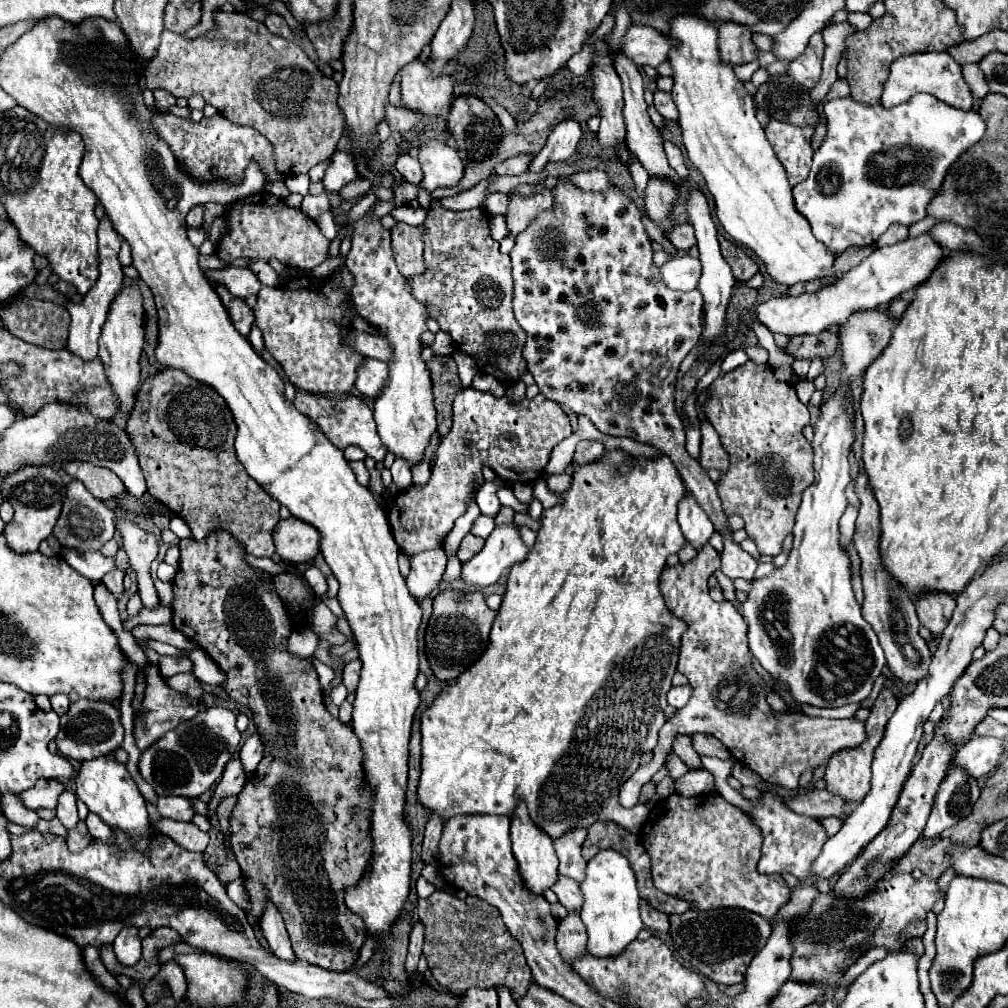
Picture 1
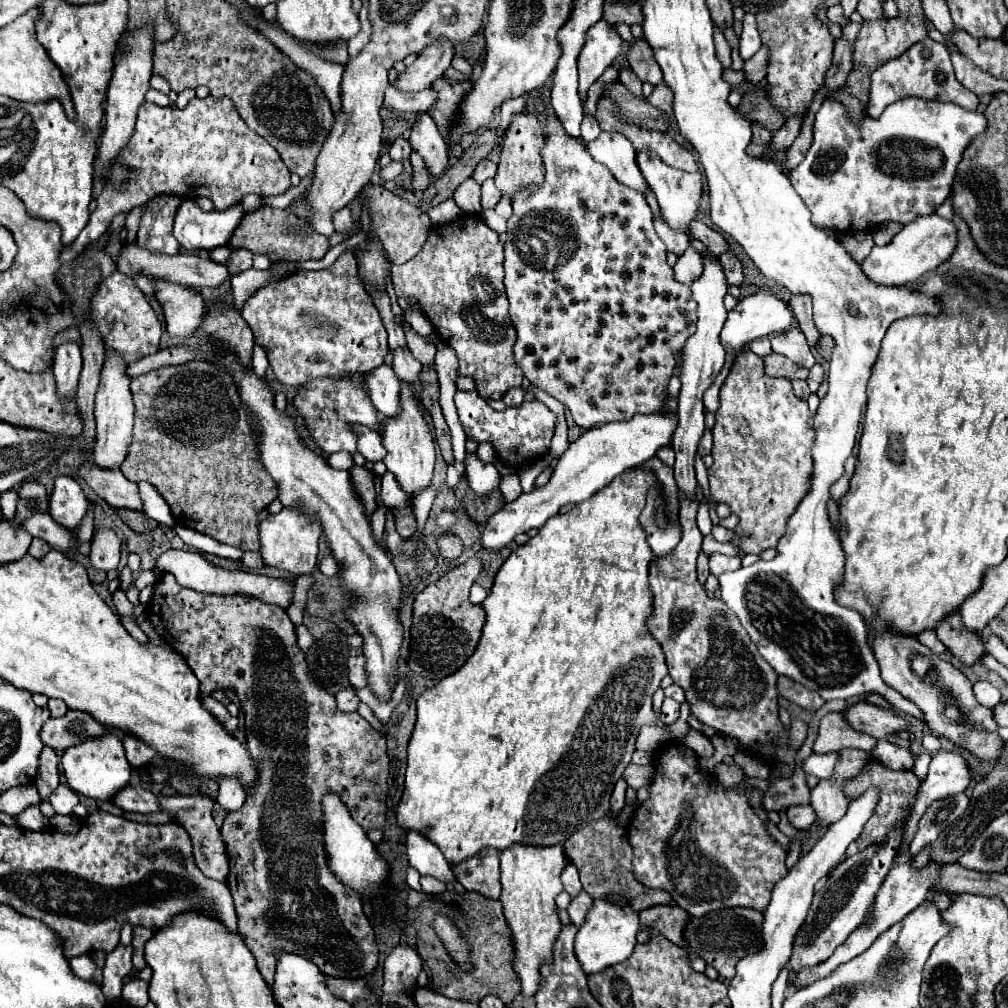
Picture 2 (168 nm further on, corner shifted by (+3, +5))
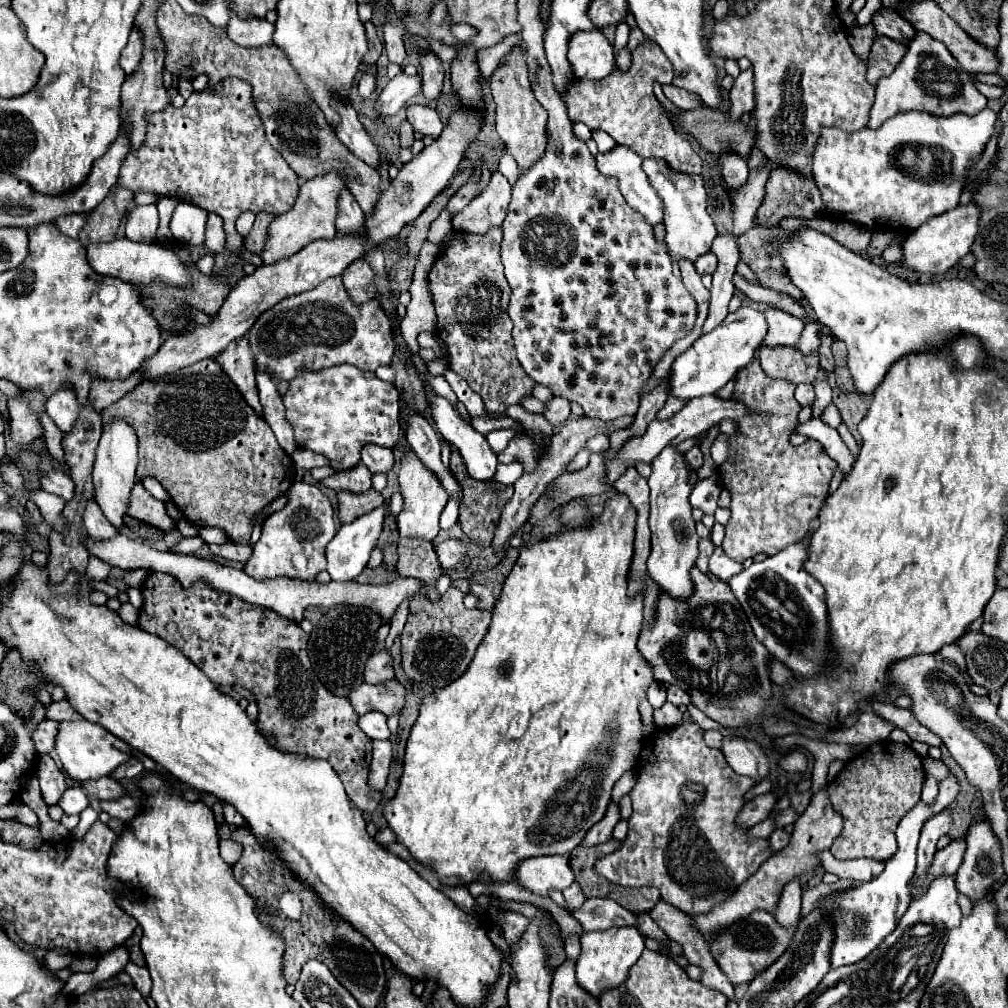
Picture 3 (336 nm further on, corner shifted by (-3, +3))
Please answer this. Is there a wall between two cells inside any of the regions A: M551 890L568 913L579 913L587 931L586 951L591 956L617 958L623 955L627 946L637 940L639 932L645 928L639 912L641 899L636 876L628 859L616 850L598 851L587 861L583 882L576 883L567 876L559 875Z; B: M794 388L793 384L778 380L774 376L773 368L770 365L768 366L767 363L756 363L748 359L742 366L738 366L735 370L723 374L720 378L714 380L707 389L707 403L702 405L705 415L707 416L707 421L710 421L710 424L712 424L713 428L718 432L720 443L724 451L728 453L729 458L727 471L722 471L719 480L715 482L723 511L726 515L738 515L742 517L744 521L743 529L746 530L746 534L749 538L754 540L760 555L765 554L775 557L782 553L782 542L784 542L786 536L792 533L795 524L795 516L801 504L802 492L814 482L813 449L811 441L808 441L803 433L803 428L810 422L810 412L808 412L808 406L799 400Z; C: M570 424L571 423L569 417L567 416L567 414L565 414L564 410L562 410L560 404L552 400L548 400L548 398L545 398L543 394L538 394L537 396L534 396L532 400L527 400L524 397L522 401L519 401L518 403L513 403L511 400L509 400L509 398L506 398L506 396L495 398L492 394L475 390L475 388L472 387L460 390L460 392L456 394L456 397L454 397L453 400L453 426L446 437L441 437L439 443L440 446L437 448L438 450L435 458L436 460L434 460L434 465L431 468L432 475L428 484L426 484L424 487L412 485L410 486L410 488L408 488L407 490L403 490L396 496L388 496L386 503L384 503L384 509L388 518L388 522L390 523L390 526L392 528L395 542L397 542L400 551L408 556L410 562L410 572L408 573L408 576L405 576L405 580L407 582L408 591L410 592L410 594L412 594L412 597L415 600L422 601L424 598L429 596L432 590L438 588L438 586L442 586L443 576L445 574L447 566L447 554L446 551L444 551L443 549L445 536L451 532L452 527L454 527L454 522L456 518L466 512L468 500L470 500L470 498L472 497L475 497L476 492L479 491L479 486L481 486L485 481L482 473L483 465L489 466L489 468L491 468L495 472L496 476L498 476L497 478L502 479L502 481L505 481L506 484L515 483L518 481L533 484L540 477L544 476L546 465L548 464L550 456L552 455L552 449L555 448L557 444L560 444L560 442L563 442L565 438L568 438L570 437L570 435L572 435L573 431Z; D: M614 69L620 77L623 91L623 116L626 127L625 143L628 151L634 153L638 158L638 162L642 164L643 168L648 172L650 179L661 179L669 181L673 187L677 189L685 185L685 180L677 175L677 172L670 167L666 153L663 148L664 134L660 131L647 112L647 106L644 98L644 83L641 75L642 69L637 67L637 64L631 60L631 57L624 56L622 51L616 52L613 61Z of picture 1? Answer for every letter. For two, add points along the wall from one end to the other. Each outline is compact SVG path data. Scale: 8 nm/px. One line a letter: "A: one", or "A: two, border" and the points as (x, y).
A: two, border (579, 883), (578, 887), (583, 900), (579, 912)
B: one
C: two, border (442, 548), (418, 551), (409, 559)
D: one

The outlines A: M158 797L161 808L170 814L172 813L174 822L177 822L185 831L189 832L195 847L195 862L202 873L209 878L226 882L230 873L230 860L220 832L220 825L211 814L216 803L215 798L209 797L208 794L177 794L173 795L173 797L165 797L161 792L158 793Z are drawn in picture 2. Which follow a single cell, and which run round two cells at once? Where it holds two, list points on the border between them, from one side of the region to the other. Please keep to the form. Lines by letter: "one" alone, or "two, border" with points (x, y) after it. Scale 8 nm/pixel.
A: one

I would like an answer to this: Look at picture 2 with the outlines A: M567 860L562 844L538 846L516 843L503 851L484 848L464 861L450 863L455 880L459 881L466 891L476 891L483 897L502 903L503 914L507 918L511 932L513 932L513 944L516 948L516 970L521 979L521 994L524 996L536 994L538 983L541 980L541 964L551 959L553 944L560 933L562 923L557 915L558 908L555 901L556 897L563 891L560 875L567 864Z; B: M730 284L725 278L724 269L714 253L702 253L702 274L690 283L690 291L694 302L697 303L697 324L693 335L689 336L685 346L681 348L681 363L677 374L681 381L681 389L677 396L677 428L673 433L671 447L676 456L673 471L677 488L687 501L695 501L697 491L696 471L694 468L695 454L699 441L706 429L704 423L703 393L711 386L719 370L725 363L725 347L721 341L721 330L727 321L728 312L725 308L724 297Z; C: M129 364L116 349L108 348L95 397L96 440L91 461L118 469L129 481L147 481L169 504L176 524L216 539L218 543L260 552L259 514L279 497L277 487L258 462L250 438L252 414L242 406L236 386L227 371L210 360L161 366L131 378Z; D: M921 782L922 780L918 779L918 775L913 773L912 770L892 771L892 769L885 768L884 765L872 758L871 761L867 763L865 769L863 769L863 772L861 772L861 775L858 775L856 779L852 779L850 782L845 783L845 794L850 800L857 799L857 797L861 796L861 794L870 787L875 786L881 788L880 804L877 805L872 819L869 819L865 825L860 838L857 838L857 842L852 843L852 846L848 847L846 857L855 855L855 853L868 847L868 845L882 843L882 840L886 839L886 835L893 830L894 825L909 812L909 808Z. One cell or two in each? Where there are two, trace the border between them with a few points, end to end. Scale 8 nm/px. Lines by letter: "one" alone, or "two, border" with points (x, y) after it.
A: two, border (500, 851), (499, 881), (501, 889), (498, 900)
B: one
C: two, border (132, 378), (129, 388), (135, 409), (133, 426), (128, 450), (119, 464), (120, 467)
D: one

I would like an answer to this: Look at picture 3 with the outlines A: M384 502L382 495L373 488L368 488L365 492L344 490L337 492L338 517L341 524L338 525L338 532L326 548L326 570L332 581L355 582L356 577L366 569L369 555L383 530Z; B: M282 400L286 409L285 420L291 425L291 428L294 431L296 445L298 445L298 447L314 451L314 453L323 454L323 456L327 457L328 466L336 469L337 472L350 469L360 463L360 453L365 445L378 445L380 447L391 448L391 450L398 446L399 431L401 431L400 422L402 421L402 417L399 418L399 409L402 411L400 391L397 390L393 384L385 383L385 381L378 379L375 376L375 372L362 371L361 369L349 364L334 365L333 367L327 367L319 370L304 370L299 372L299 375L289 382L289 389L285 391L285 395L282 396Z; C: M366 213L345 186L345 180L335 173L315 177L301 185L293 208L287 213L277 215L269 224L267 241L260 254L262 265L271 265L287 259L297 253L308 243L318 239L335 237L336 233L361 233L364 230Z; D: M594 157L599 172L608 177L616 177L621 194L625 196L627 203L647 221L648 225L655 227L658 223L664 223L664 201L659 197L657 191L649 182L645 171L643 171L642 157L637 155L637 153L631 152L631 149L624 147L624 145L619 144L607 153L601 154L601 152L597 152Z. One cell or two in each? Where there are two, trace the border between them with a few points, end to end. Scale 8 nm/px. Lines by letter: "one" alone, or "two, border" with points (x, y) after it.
A: two, border (383, 505), (381, 504), (367, 513), (358, 516), (351, 522), (341, 524)
B: one
C: two, border (345, 187), (336, 199), (337, 210), (334, 224), (338, 231)
D: one

